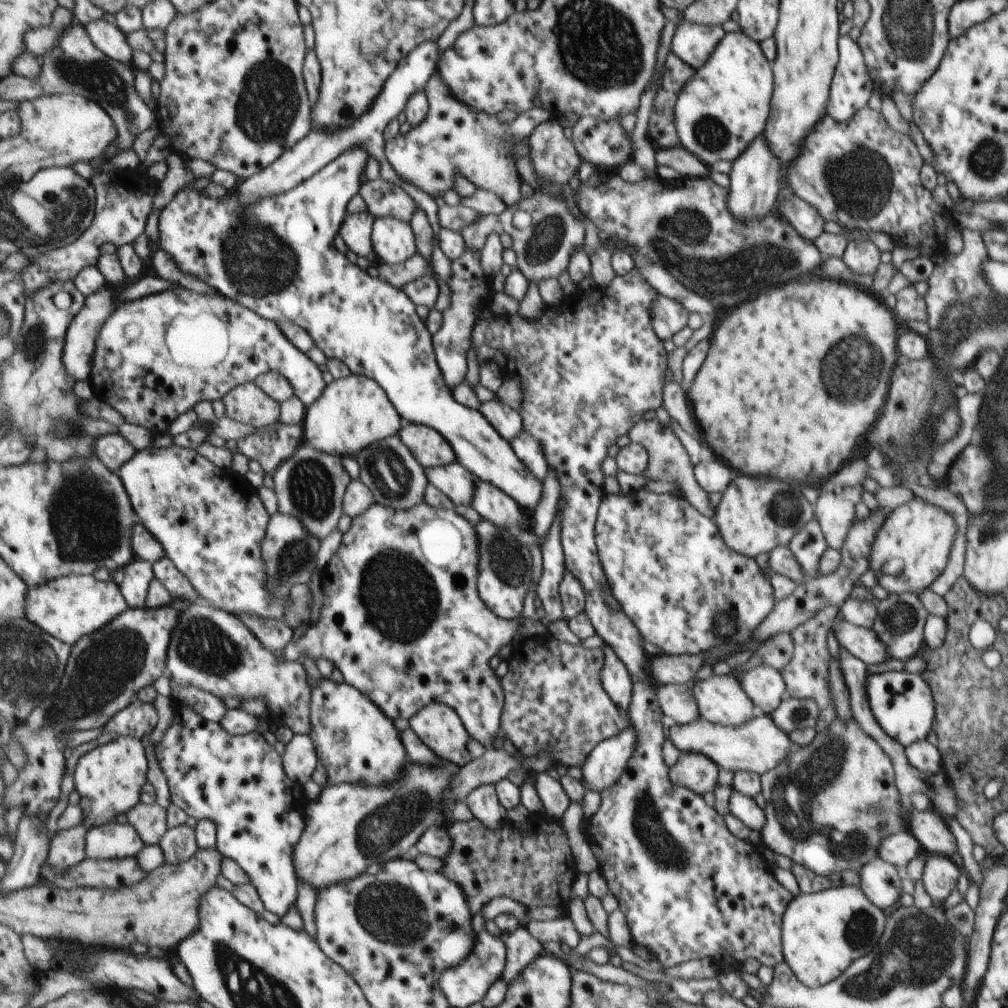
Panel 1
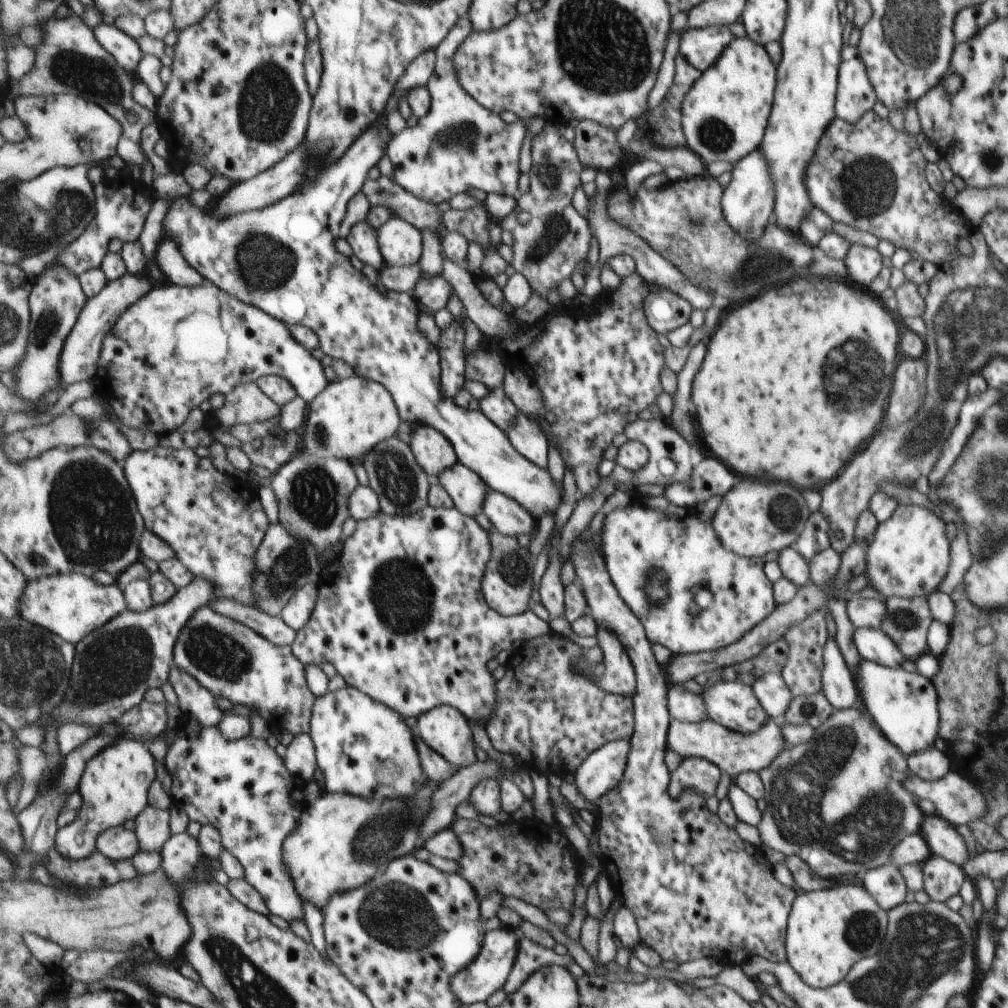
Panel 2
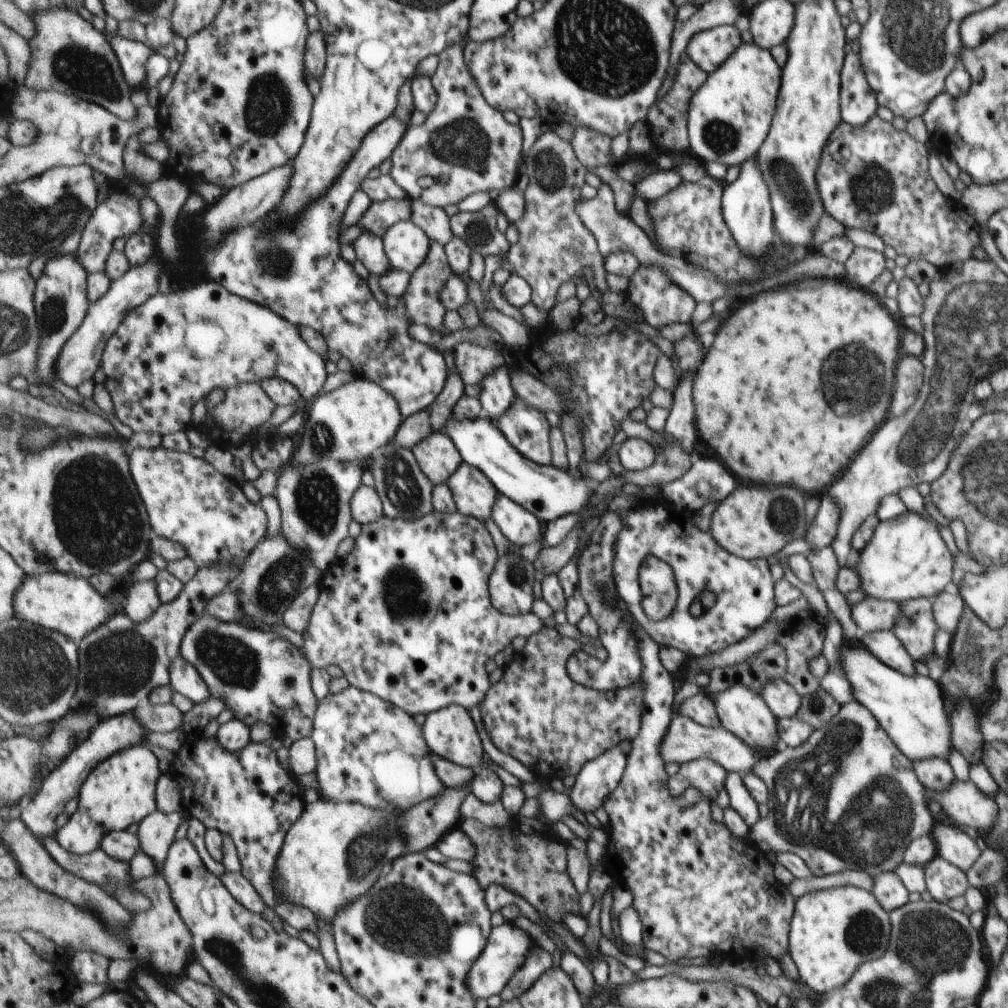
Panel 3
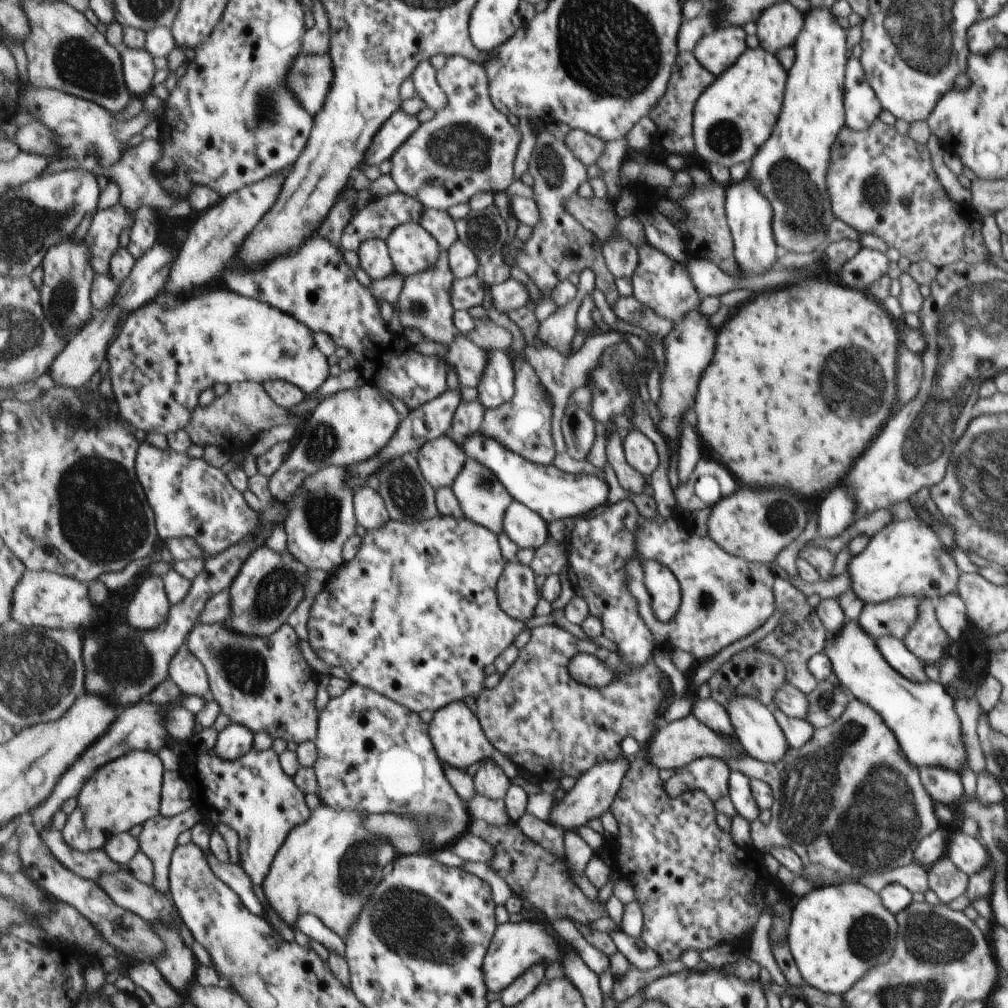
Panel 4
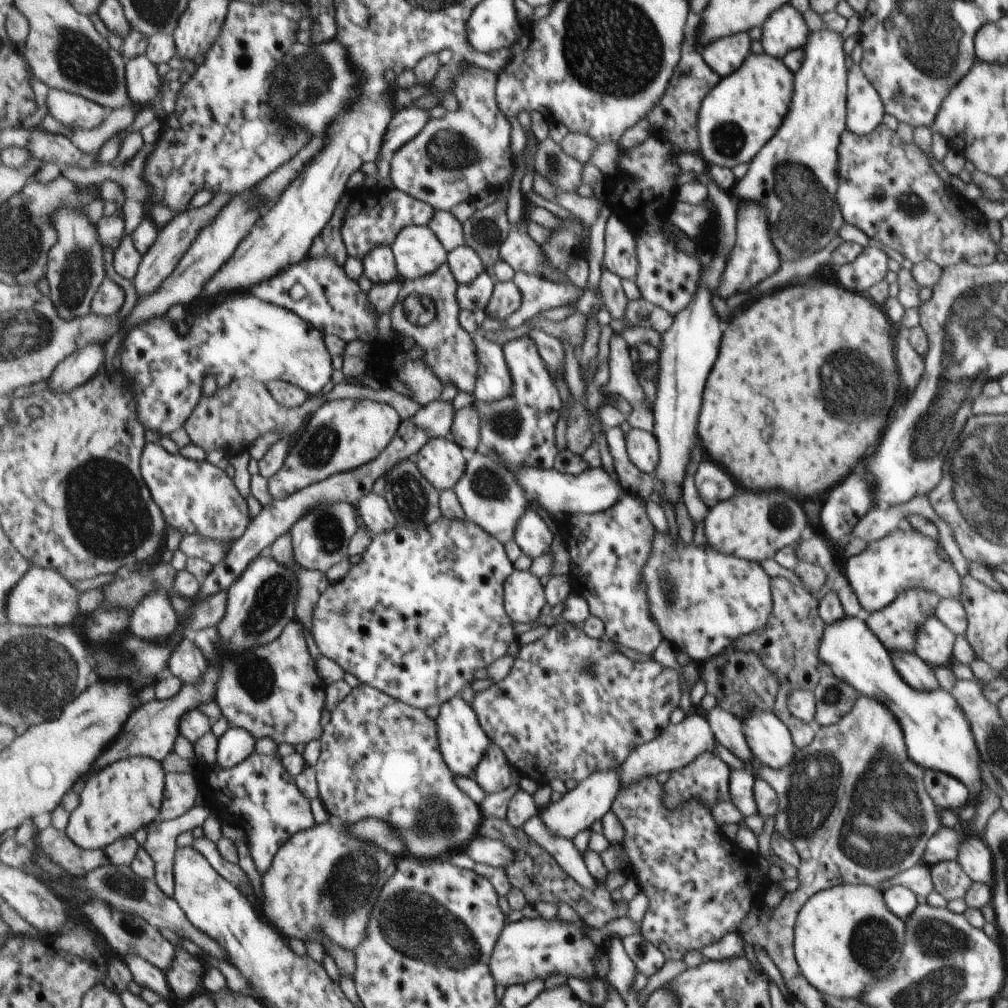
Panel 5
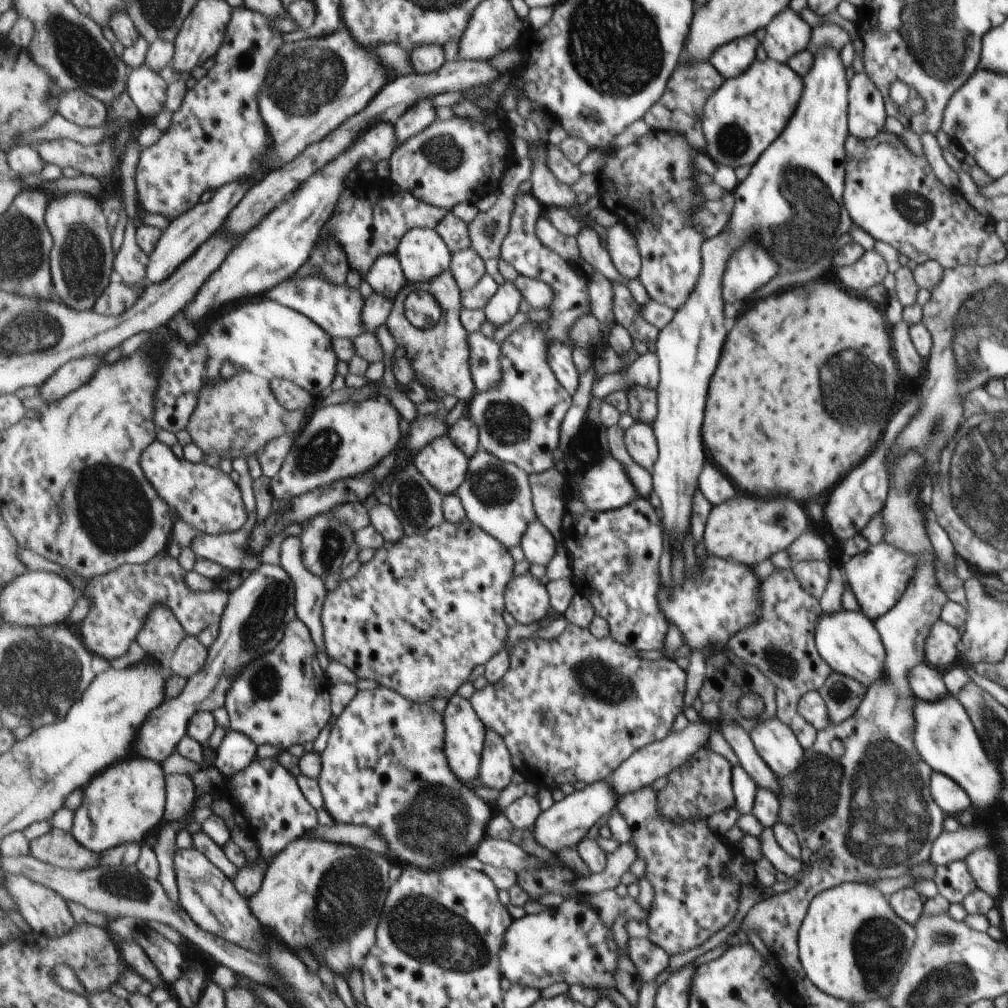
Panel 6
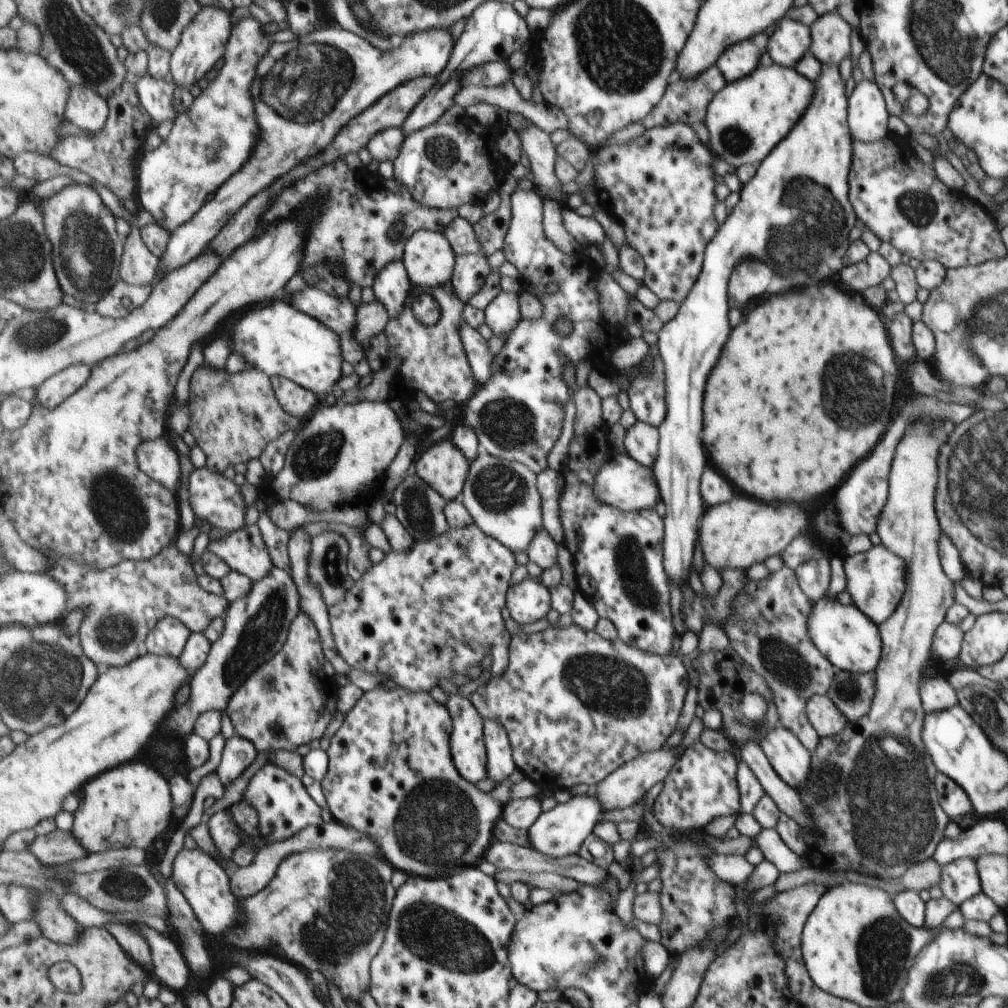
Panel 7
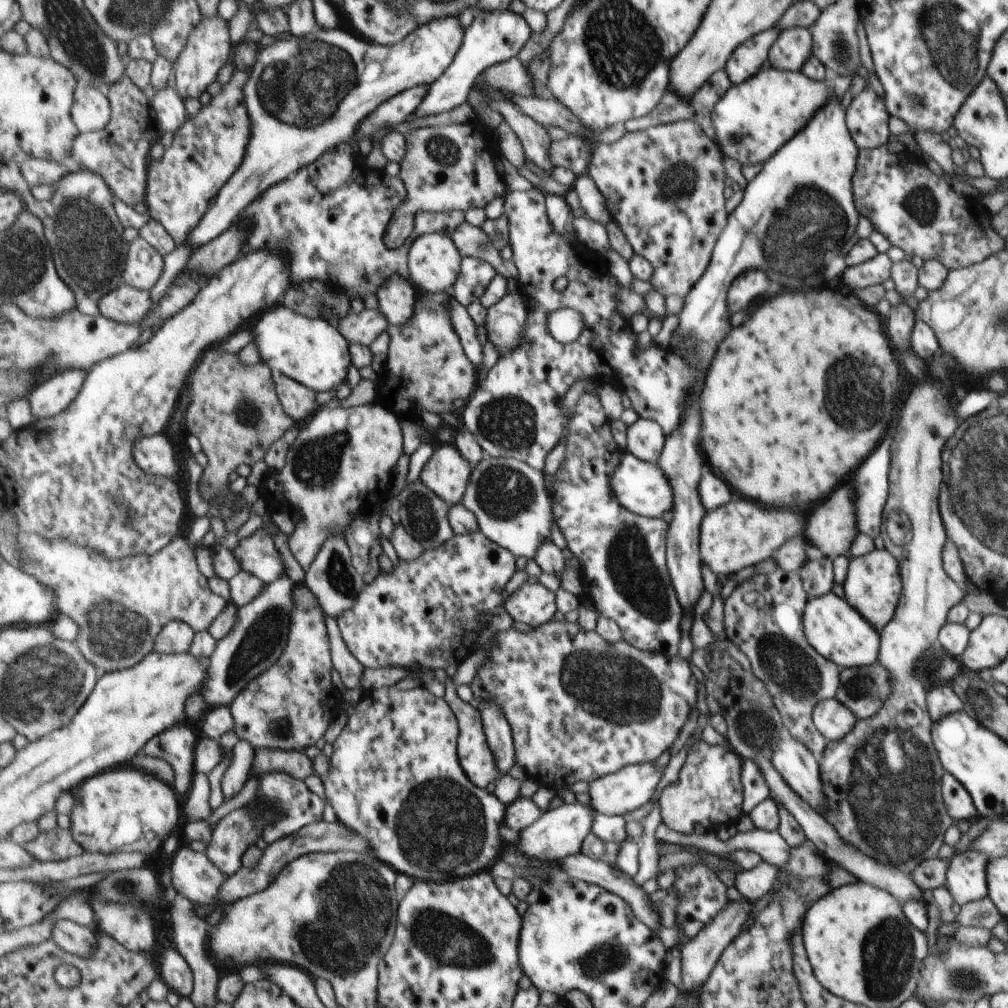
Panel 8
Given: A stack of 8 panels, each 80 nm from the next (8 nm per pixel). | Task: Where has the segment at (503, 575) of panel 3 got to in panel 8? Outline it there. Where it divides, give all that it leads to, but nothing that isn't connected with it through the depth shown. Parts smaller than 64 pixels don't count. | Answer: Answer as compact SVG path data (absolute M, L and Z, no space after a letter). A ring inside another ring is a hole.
M525 581L504 603L506 612L515 620L530 627L545 625L553 620L558 610L558 595L543 583Z

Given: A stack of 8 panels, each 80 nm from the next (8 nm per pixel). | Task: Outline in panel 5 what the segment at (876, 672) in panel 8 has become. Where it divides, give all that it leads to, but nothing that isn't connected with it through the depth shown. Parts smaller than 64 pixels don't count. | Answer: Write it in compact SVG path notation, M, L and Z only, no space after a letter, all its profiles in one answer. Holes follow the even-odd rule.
M831 672L821 675L812 693L816 702L813 720L815 728L834 725L850 712L859 698L858 692L849 683L838 679Z

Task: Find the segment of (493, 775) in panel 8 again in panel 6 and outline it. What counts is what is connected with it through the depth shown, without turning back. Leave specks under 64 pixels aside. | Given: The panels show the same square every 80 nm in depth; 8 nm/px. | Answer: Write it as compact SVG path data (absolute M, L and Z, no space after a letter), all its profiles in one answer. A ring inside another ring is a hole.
M453 695L447 702L444 711L446 722L446 755L450 759L454 773L464 782L470 784L475 778L480 778L482 769L483 753L486 748L486 723L474 709L470 699L463 696Z

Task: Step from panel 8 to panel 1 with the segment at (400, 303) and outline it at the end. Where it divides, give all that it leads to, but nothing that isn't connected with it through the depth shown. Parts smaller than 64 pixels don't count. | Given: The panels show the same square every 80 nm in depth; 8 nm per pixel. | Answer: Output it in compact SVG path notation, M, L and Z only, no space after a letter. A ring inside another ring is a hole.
M369 213L347 216L343 223L340 236L347 247L357 256L362 256L370 263L380 264L373 242L373 229L376 217Z

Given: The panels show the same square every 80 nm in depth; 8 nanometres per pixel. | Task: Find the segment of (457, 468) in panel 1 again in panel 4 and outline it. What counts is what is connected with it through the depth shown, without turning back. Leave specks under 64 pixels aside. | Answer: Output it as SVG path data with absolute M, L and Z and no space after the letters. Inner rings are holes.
M469 458L462 473L456 478L452 489L459 499L467 519L487 527L496 535L501 532L506 534L504 530L505 515L508 508L517 500L488 466L474 458Z

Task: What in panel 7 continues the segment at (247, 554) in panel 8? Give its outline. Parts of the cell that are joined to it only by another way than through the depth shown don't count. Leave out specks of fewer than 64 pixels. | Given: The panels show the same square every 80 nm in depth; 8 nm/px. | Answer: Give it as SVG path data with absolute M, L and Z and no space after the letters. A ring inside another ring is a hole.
M256 523L238 531L224 534L224 538L209 542L207 551L218 554L233 571L263 580L275 568L263 533Z

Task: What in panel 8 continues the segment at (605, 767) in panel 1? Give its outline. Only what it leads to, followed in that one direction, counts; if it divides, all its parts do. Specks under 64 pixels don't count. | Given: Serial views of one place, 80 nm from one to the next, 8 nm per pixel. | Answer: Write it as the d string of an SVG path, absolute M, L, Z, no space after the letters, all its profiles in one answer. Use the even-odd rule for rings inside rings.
M577 802L563 804L556 809L551 809L542 814L542 817L529 828L520 832L518 845L515 848L525 856L537 861L558 862L561 859L578 855L582 852L584 841L592 832L594 824L594 812L592 806L581 806Z

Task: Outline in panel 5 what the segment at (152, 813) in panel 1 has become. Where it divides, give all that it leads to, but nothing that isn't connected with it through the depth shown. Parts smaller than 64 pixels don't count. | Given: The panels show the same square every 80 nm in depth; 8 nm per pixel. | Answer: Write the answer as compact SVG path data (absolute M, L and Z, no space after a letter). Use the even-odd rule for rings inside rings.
M194 806L187 814L170 821L163 821L161 817L147 826L147 840L143 846L153 857L156 864L156 881L167 896L174 898L176 882L174 864L177 852L177 838L179 834L203 826L213 814L209 807Z

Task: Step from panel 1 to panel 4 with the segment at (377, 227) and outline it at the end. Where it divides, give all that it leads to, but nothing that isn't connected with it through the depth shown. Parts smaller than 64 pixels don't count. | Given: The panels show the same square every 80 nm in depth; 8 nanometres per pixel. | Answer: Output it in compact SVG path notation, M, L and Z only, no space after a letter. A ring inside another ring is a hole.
M417 222L400 225L386 242L395 272L406 278L435 266L442 250L434 236Z

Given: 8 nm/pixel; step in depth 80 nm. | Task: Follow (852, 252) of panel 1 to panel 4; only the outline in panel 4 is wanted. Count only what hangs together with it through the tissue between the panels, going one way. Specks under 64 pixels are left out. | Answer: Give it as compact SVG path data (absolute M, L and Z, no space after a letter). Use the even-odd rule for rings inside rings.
M860 247L855 256L842 264L837 279L846 287L865 292L872 282L885 275L887 266L885 253Z

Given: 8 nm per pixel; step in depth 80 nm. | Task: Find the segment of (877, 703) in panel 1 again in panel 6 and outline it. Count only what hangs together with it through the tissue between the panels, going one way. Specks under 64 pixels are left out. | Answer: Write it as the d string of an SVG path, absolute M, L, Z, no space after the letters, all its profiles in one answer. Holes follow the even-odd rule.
M841 608L829 614L823 613L815 624L814 645L833 672L847 675L859 681L860 685L868 687L885 677L885 646L874 623L860 610L854 612ZM945 694L932 703L914 701L914 745L919 756L935 773L948 776L969 797L971 809L987 810L999 803L1004 785L1001 768L991 760L981 736L974 729L969 715L955 696Z

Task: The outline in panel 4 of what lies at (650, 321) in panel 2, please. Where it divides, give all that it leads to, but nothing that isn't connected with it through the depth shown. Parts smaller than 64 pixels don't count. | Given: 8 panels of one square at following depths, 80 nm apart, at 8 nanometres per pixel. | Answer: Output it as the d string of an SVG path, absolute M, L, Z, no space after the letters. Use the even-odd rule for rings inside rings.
M647 242L641 248L637 248L636 252L639 260L630 277L632 297L640 304L651 308L663 320L670 320L672 323L683 320L687 312L691 312L701 301L687 274L686 266L667 258L663 252L655 250Z

